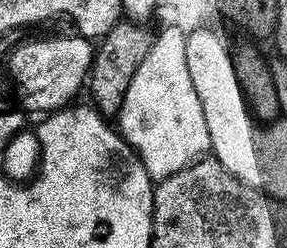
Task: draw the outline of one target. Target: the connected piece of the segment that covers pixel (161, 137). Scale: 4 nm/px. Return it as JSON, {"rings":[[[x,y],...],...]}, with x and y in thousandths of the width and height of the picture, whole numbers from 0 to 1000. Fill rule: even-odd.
{"rings":[[[575,109],[530,149],[519,214],[505,222],[505,242],[491,242],[491,258],[477,258],[477,290],[463,290],[463,323],[449,323],[449,371],[436,371],[429,431],[408,464],[415,536],[470,601],[530,726],[585,718],[603,710],[603,694],[631,694],[631,677],[659,677],[735,597],[728,516],[714,516],[714,452],[700,452],[700,403],[686,403],[672,319],[659,310],[659,270],[645,258],[652,145],[648,121]]]}

